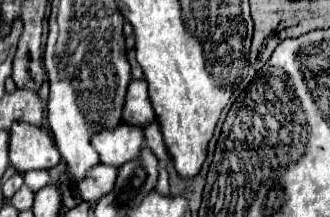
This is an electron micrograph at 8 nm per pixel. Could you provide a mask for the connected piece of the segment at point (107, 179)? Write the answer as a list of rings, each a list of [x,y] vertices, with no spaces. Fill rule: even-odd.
[[[98,165],[92,167],[82,181],[78,181],[78,193],[82,195],[84,201],[98,201],[106,193],[114,189],[114,175],[116,167],[106,167]]]

